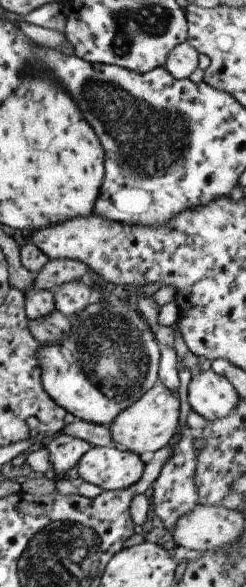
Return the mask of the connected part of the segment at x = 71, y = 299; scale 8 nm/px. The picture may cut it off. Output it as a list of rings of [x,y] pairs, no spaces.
[[[79,279],[59,284],[52,293],[54,309],[68,318],[90,302],[94,290]]]

